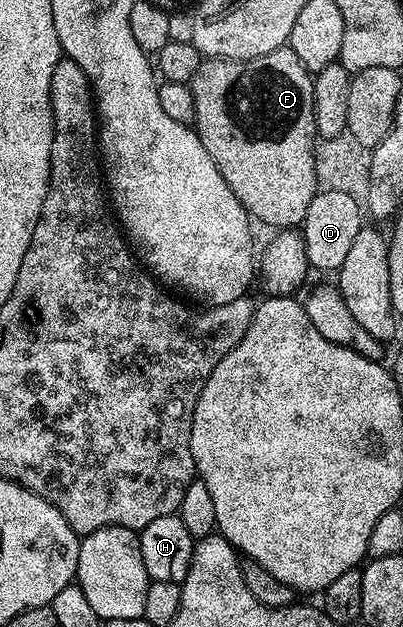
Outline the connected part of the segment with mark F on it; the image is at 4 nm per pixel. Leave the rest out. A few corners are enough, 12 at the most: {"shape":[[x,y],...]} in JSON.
{"shape":[[290,45],[204,58],[193,130],[248,216],[317,194],[312,72]]}

